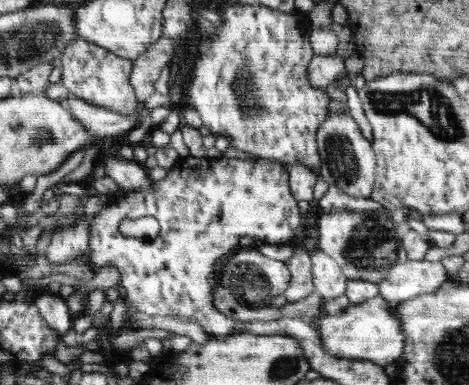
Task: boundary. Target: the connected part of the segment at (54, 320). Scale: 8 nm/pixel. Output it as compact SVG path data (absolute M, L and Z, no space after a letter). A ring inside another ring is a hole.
M51 293L36 294L33 298L36 306L51 329L63 336L71 329L71 316L65 300Z

